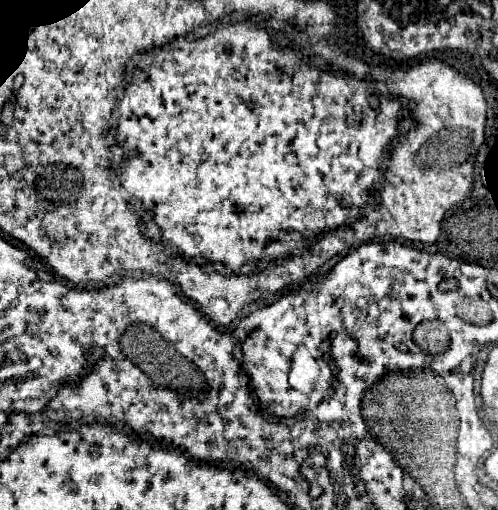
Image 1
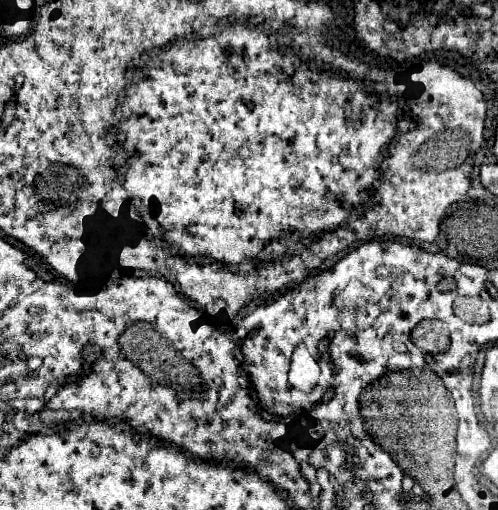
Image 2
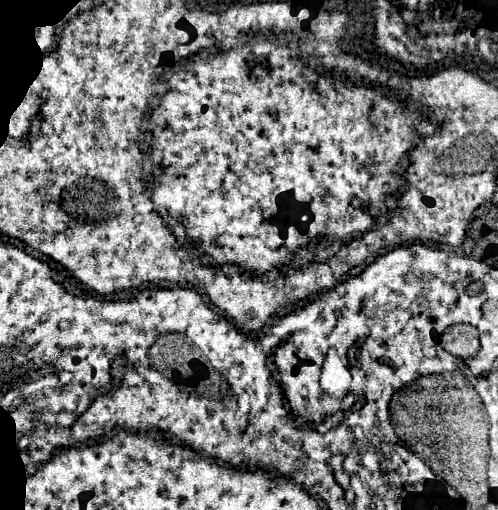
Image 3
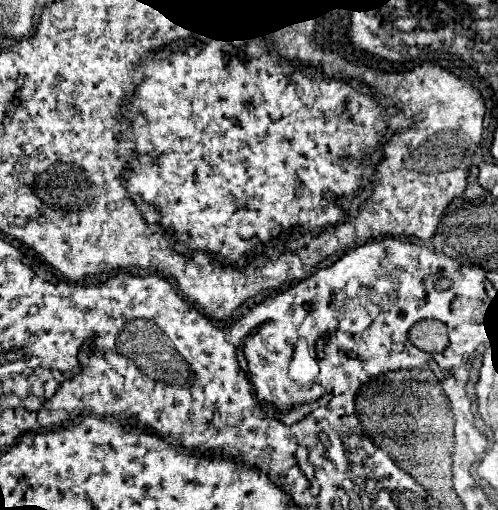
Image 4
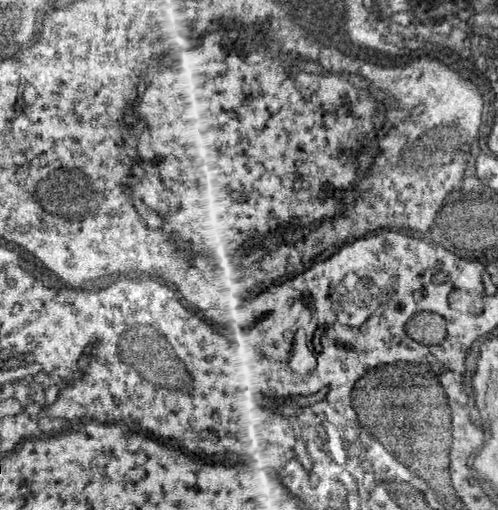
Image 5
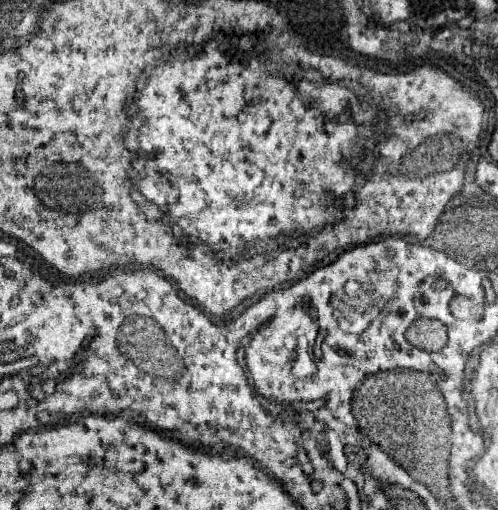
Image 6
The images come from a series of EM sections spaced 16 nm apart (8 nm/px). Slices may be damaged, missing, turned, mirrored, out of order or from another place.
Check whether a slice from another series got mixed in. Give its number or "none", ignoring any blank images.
none

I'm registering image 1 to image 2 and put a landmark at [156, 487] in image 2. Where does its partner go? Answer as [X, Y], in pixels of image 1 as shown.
[156, 487]

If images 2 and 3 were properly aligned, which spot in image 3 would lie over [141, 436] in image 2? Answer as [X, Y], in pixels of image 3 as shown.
[174, 448]

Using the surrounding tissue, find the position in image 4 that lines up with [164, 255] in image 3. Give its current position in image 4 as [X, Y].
[136, 243]

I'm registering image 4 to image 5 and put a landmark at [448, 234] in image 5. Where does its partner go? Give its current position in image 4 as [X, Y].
[449, 241]

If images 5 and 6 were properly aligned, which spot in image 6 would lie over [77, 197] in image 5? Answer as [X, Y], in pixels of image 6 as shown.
[76, 190]

